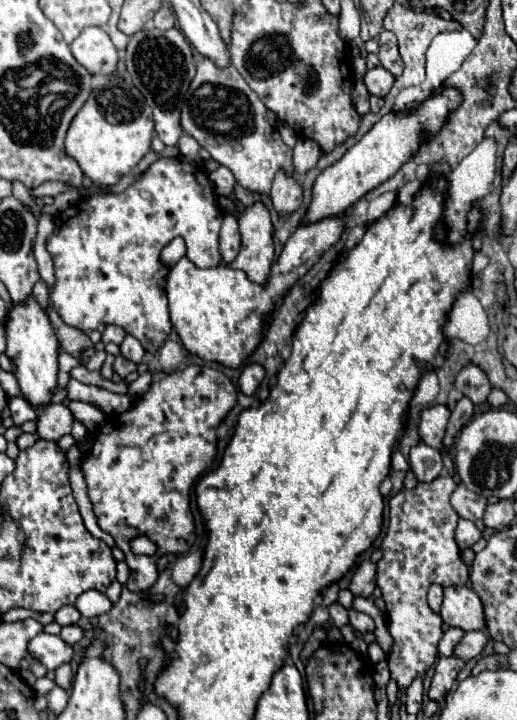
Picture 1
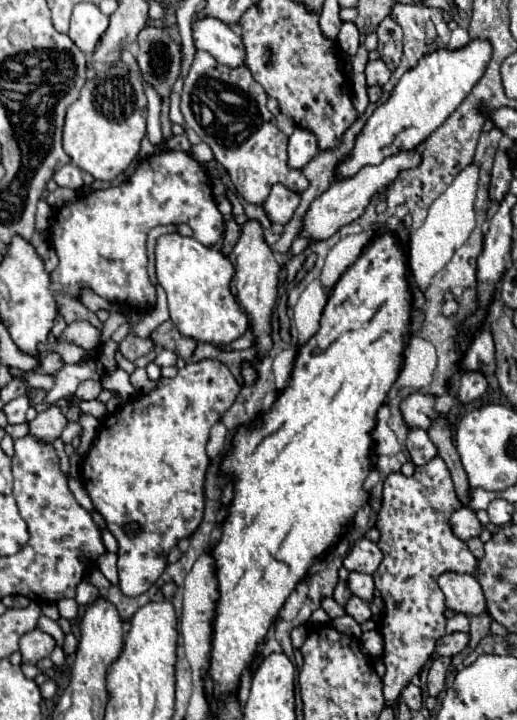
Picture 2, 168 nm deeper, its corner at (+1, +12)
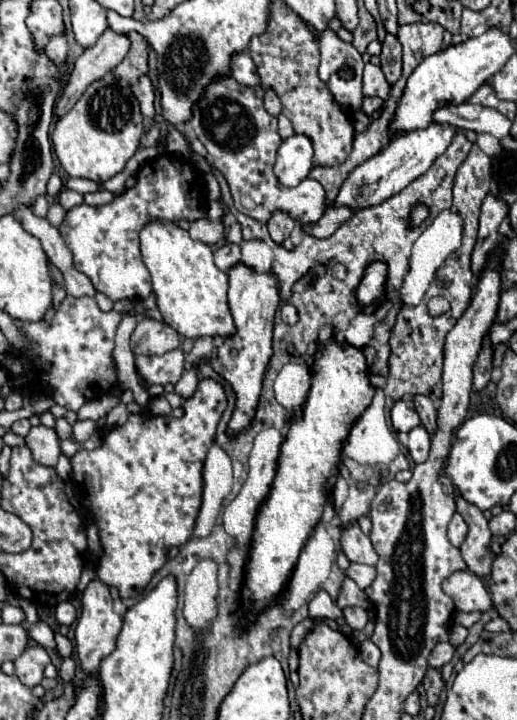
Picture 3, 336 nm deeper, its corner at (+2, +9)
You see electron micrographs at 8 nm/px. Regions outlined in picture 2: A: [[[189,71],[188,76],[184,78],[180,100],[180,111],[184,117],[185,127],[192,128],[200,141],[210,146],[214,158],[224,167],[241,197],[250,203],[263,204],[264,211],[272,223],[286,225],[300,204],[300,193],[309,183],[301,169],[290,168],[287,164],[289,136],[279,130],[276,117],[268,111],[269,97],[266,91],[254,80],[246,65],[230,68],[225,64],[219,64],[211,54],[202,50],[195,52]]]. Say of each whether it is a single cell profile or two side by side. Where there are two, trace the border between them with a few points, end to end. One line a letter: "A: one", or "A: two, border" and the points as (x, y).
A: two, border (299, 193), (283, 183), (276, 182), (270, 188), (263, 205)

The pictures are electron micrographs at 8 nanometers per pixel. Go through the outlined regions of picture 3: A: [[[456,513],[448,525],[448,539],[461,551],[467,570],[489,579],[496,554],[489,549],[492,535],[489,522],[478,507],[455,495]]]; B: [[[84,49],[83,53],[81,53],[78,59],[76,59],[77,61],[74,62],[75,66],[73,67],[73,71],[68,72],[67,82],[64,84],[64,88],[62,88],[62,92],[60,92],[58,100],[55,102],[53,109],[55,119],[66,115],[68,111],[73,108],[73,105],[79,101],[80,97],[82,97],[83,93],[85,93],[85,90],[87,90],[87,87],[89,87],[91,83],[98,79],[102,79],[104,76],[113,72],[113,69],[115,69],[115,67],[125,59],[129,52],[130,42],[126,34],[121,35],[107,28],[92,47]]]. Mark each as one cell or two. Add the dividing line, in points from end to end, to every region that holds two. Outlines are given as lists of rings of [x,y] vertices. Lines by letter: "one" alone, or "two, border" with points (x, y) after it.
A: two, border (456, 512), (462, 517), (467, 526), (465, 538), (458, 548)
B: one

